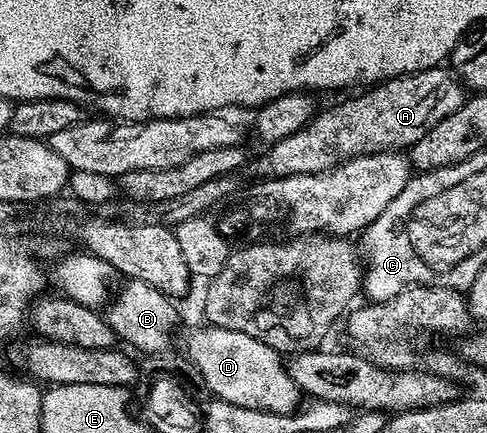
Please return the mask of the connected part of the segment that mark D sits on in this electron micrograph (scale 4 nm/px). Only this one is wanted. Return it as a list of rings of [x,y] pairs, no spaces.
[[[203,327],[194,329],[185,338],[183,351],[190,363],[198,368],[208,392],[215,399],[225,400],[234,406],[278,414],[295,412],[301,407],[300,387],[294,378],[290,378],[281,353],[266,346],[266,342],[258,342],[258,338],[250,338],[250,334],[242,334],[238,330]]]

